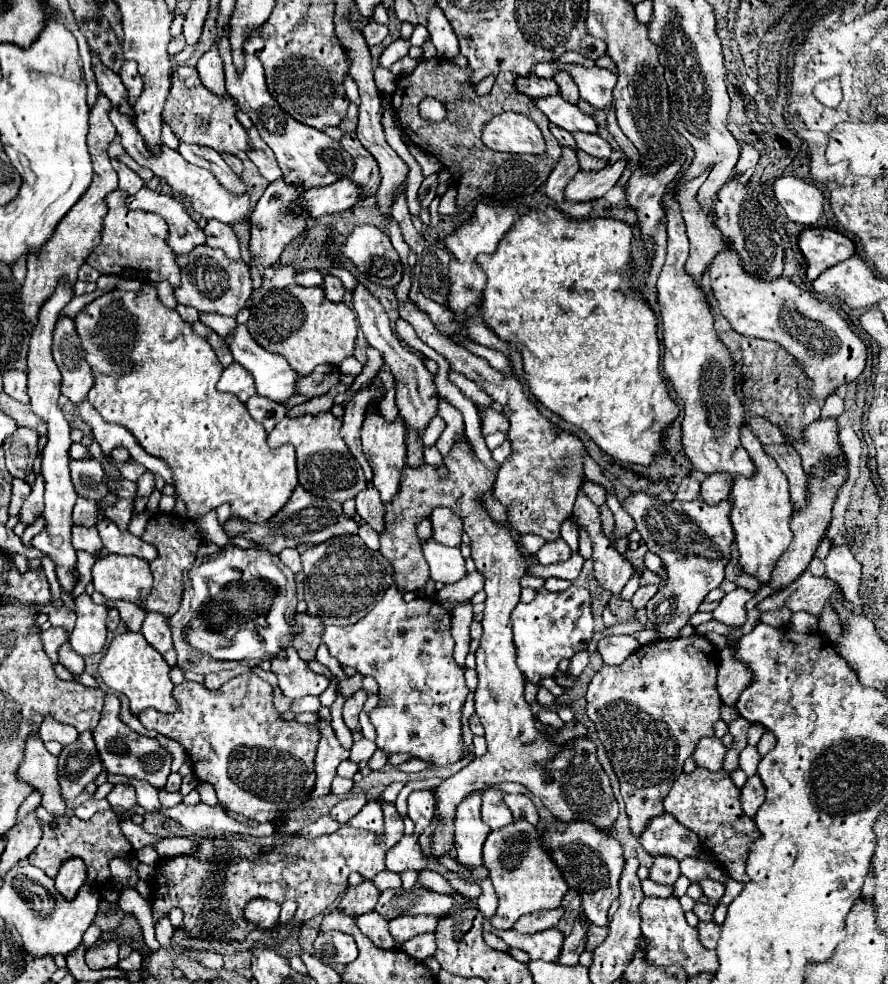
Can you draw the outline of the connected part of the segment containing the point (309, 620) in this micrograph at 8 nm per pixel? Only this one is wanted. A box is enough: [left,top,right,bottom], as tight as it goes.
[292,614,324,662]

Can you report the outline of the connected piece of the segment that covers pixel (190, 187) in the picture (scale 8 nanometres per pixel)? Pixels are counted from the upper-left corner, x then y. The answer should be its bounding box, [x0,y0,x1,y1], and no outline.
[110,108,250,224]

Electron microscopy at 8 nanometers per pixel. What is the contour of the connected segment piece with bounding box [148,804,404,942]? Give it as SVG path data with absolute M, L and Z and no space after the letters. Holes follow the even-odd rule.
M382 804L382 810L384 810L384 828L386 828L384 842L376 842L374 834L370 834L366 830L358 830L358 828L338 828L334 834L322 834L314 840L308 840L298 832L298 834L292 834L284 842L276 842L272 846L272 850L268 850L268 852L264 852L260 848L260 844L254 844L254 842L242 840L242 838L232 838L232 840L210 838L210 836L202 838L194 846L192 854L180 854L180 856L172 856L172 858L156 862L154 874L148 880L154 924L160 918L168 916L172 908L180 908L184 912L184 920L182 920L180 928L186 930L188 938L242 942L248 938L248 934L252 930L260 930L260 932L274 932L274 940L284 942L296 926L308 922L310 918L314 918L320 912L330 908L330 904L338 898L338 894L348 888L348 876L352 872L358 872L364 878L374 878L378 872L386 870L386 866L384 866L386 852L404 836L404 820L398 814L394 804ZM254 898L268 898L276 904L282 904L284 900L294 900L298 904L298 910L292 916L292 920L288 920L286 924L282 924L278 920L276 926L272 926L270 930L264 930L244 918L244 908Z

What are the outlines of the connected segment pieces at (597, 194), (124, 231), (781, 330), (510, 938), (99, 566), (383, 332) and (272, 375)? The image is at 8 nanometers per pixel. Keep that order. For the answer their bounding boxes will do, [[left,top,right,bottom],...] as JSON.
[[564,160,626,202],[86,190,180,286],[708,248,866,404],[496,928,564,962],[92,554,152,602],[352,284,438,468],[226,324,298,402]]

